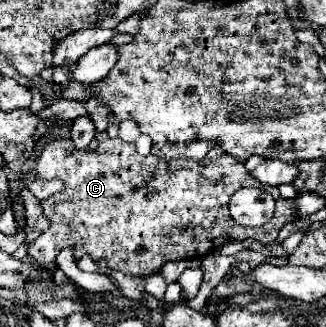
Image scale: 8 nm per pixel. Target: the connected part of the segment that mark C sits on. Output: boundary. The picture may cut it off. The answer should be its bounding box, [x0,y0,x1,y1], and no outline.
[28,138,296,274]

